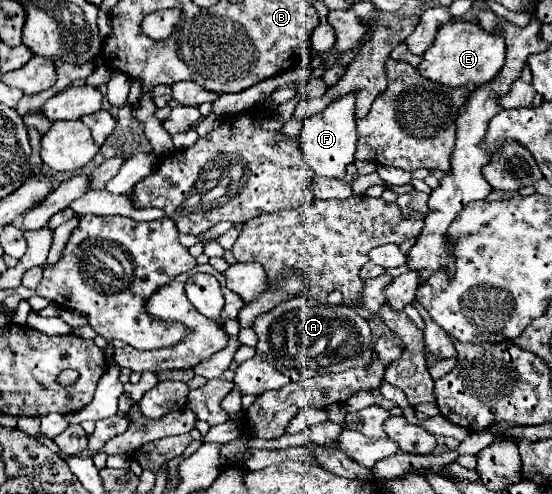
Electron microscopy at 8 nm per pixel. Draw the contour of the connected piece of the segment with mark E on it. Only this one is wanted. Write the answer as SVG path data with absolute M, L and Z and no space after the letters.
M450 20L438 28L432 46L422 56L418 72L424 78L432 82L440 82L444 86L452 86L452 88L464 86L474 90L482 84L488 84L500 72L504 64L504 50L506 44L504 44L504 34L500 30L496 34L496 32L486 32L480 24Z

